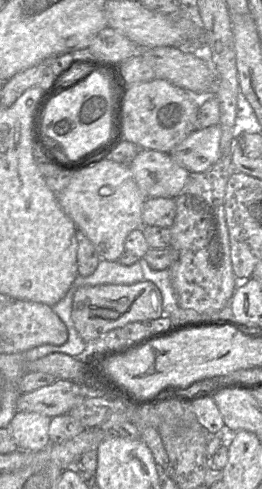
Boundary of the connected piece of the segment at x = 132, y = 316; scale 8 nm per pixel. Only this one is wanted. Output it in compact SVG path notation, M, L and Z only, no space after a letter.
M146 280L129 285L82 286L74 294L71 318L79 335L93 349L99 347L99 341L110 330L123 328L130 322L160 318L163 315L162 303L158 287Z

